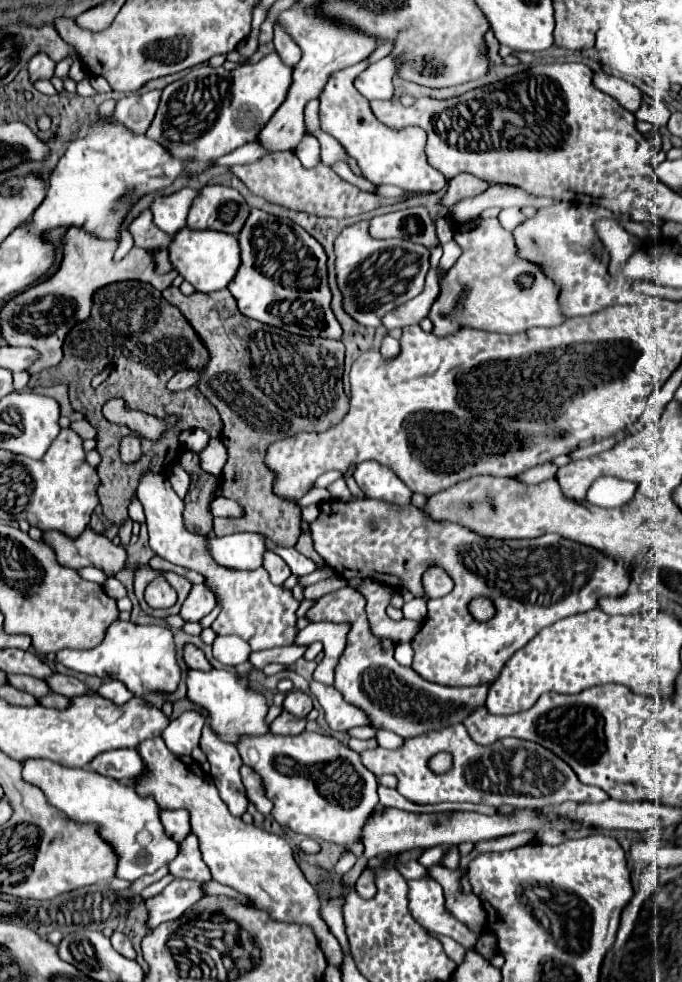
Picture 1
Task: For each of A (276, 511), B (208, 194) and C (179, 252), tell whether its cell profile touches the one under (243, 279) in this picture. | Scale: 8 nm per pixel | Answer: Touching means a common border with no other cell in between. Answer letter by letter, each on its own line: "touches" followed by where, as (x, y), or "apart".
A: touches (275, 325)
B: touches (245, 223)
C: touches (241, 262)

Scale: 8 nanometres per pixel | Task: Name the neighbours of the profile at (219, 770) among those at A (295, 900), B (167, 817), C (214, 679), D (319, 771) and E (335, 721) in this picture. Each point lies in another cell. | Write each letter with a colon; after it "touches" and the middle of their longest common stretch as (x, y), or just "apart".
A: touches (222, 799)
B: apart
C: touches (220, 734)
D: touches (239, 754)
E: apart

